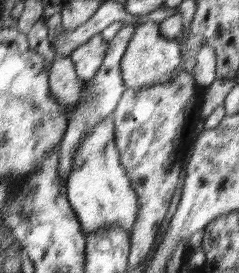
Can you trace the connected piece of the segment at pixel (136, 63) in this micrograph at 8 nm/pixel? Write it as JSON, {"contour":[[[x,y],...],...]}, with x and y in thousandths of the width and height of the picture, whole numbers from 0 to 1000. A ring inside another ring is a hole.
{"contour":[[[603,81],[582,88],[544,136],[527,198],[502,234],[510,289],[527,326],[603,330],[653,308],[703,308],[753,278],[766,260],[770,205],[762,205],[749,150],[678,132],[665,88]]]}

